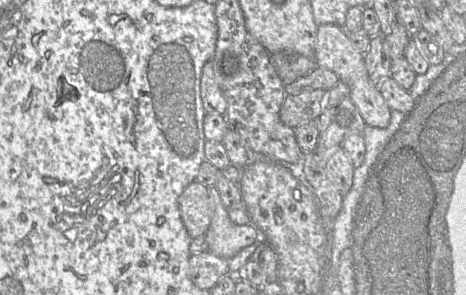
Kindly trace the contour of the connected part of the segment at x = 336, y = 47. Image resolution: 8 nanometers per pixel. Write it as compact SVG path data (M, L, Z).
M319 25L317 30L314 60L317 67L326 68L337 75L339 81L350 89L353 103L357 107L366 125L376 128L388 126L391 110L378 88L371 82L366 64L365 55L358 52L349 39L349 33L336 25Z

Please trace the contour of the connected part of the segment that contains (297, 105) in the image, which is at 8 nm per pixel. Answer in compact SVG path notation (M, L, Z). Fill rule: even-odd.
M312 90L298 95L286 95L281 105L280 120L288 127L317 120L323 110L328 91Z

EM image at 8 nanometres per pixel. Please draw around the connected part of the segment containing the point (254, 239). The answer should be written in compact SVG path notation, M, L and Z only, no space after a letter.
M216 187L207 188L212 201L212 219L205 234L209 252L229 261L243 248L265 242L254 225L233 223L219 191Z

